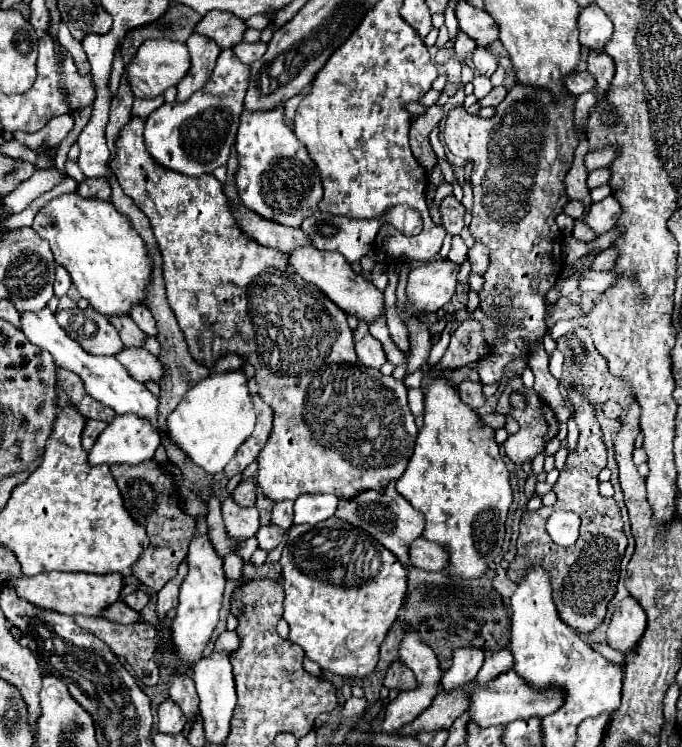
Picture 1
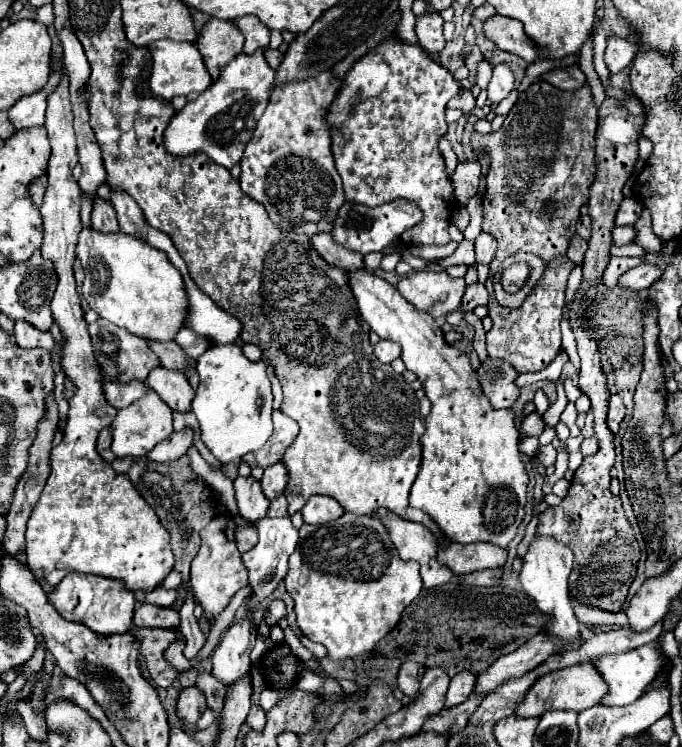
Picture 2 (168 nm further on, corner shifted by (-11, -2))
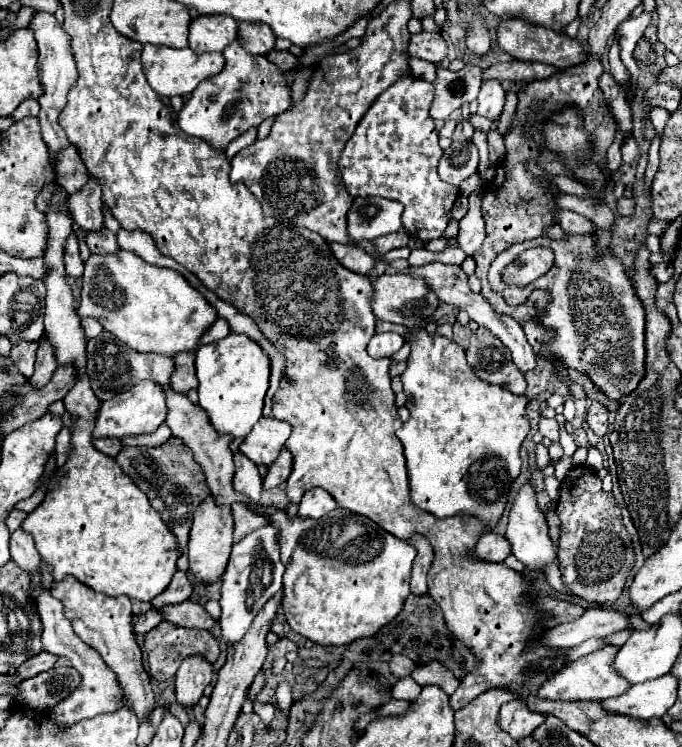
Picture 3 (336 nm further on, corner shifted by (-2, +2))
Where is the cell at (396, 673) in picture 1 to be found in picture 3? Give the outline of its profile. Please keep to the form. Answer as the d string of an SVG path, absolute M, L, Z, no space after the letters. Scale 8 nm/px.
M393 656L389 662L389 668L391 668L391 674L395 678L407 678L407 676L411 676L415 664L405 656Z

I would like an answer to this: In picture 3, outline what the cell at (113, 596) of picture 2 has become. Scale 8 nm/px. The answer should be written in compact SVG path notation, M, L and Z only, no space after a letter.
M65 576L51 588L51 594L59 598L65 606L65 616L69 618L75 634L93 650L101 654L105 664L117 674L123 688L125 700L131 704L131 710L141 720L155 708L155 692L149 674L141 662L141 650L131 632L131 600L127 596L107 596L91 590L75 576Z

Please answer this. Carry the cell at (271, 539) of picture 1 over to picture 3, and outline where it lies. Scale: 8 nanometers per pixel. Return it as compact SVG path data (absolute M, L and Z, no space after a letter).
M263 526L251 534L247 534L241 542L233 544L233 552L223 574L221 586L221 640L225 644L237 644L243 640L245 632L251 626L251 620L259 612L259 608L281 590L285 566L279 562L279 530L275 526Z

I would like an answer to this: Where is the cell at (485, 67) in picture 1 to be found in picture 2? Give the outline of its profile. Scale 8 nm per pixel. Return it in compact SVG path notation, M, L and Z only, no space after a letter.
M508 64L494 66L494 74L488 84L488 100L492 104L500 104L510 94L512 88L514 88L514 74L508 68Z

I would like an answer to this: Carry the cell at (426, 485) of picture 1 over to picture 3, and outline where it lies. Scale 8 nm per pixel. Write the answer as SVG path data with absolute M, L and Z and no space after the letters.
M411 326L403 338L411 344L407 368L401 374L403 392L407 394L405 406L411 416L395 434L405 448L411 502L433 516L473 516L483 524L485 532L491 532L499 524L509 488L521 472L519 448L529 432L529 420L525 414L529 398L481 382L467 364L465 350L441 334L429 334L425 328Z

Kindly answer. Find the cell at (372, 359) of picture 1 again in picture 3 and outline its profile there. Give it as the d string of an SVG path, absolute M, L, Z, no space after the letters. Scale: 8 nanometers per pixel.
M383 332L383 334L375 334L371 338L367 350L369 350L371 358L385 358L385 356L391 356L393 352L397 352L403 344L405 344L405 340L399 334Z

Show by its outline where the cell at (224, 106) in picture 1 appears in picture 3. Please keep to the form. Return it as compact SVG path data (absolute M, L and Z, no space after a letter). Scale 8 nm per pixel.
M239 42L227 46L227 50L223 50L223 56L223 70L203 80L177 116L177 124L185 134L207 140L215 150L221 150L221 146L227 146L239 134L247 132L253 126L257 128L265 118L287 110L287 106L291 104L291 92L283 82L281 70L275 68L265 56L245 52Z

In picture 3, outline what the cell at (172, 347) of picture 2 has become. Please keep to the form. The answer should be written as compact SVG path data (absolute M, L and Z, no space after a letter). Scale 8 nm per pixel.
M179 352L173 356L175 360L175 370L171 374L171 386L179 392L187 392L191 388L197 388L197 378L195 378L195 356L193 352Z

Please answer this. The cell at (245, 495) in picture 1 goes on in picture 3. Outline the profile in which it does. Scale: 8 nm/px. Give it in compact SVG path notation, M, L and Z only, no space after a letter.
M283 448L279 458L267 468L267 474L263 478L263 490L283 484L289 478L289 474L291 474L291 454L287 454L287 450Z

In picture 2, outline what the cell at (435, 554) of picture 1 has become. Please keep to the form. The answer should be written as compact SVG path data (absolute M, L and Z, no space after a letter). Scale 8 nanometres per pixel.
M450 542L438 550L438 562L448 566L454 574L470 574L486 568L502 568L508 550L492 544L458 544Z

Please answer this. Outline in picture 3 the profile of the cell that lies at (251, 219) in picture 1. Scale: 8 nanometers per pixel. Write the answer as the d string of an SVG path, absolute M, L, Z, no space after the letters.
M329 242L329 248L333 252L333 256L351 272L359 272L359 274L367 274L373 264L375 258L369 256L363 248L359 248L357 244L339 244L339 242Z

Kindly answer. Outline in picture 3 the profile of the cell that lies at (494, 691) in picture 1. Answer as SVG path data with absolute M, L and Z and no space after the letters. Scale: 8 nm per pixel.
M603 646L579 660L565 664L559 672L551 674L537 690L537 696L543 700L603 700L623 694L629 686L623 678L617 678L615 670L611 670L611 656L615 656L615 646Z

